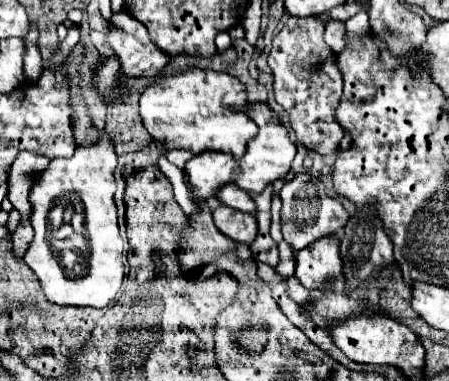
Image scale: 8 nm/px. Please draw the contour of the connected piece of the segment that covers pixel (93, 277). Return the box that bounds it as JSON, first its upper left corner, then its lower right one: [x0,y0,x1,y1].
[24,129,126,309]

